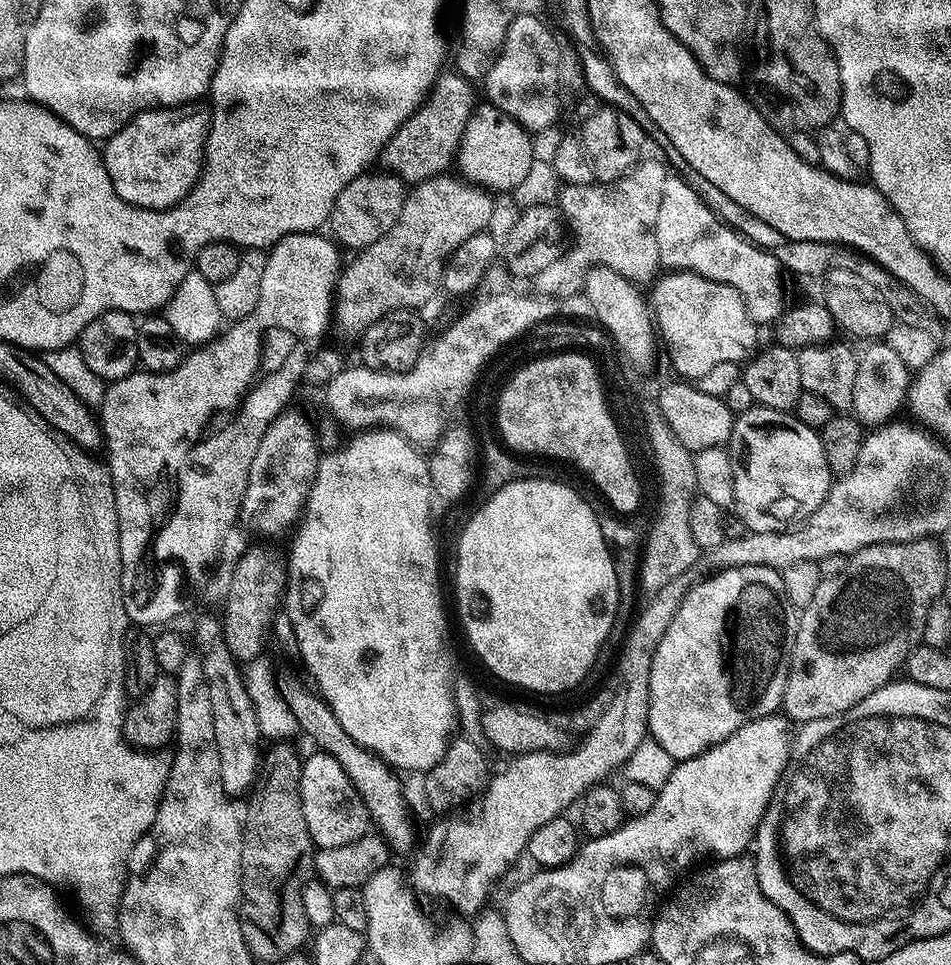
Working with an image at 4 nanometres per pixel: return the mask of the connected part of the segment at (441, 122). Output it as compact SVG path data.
M455 70L447 72L445 71L436 77L436 81L433 82L432 88L428 91L428 97L424 99L419 110L392 135L390 142L384 145L382 153L383 167L393 175L400 177L405 185L415 186L421 184L424 180L447 173L451 169L448 167L454 164L457 159L466 126L478 107L476 92L472 89L475 88L473 81L466 79L465 76L460 75Z

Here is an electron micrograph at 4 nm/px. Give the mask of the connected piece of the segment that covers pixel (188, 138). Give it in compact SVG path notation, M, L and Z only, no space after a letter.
M195 103L178 108L149 108L129 120L126 127L115 132L102 148L102 159L110 174L114 190L136 208L173 208L196 184L200 165L204 163L204 143L208 137L210 112L207 107L196 108Z

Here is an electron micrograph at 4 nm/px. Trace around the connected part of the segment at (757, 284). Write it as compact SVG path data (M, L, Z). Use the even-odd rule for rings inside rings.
M670 178L666 182L666 190L662 194L662 206L658 210L656 237L658 238L660 262L665 269L696 272L702 278L710 278L714 282L729 284L734 290L738 290L738 294L746 302L746 310L757 326L771 325L784 312L786 301L784 301L784 288L780 285L782 269L775 255L771 251L750 243L736 233L733 228L729 228L704 203L700 195L679 178Z

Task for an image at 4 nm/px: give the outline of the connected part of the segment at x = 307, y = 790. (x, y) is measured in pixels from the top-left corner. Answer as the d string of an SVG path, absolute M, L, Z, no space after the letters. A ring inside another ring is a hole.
M316 750L313 756L302 763L302 814L306 814L306 830L310 830L310 838L317 849L330 846L346 846L346 842L354 842L365 835L370 828L368 807L346 770L330 758L330 754Z

